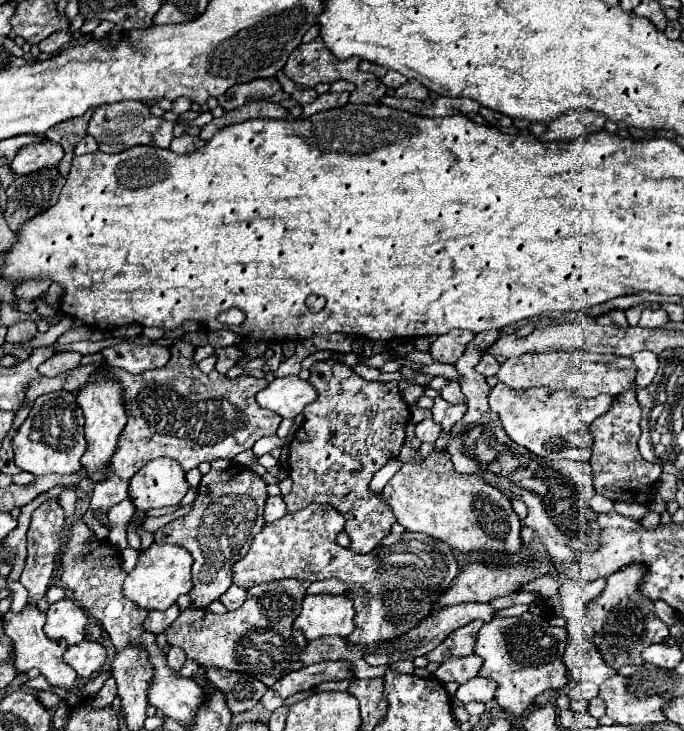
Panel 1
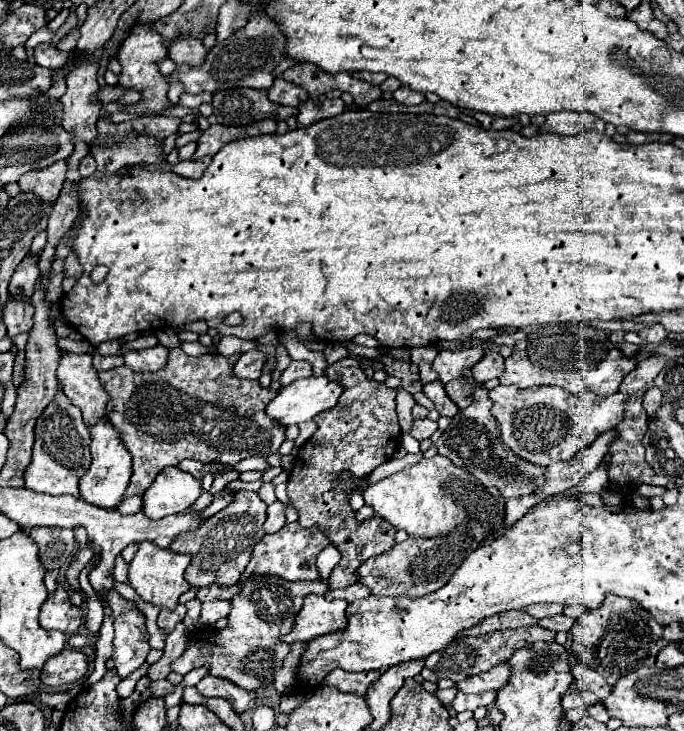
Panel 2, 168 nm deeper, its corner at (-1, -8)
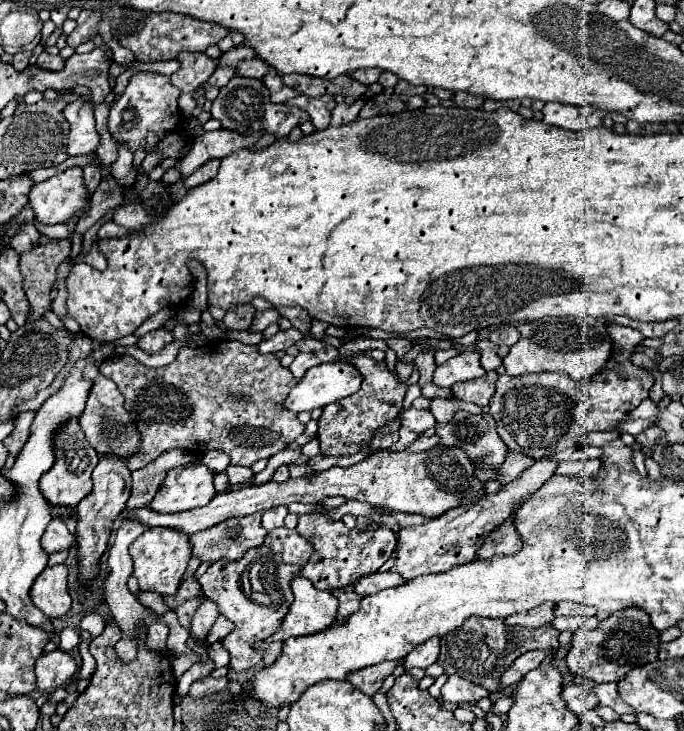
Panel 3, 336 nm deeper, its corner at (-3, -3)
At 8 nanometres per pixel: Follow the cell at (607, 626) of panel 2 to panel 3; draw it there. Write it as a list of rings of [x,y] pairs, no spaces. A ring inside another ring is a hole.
[[[624,608],[610,614],[594,630],[578,630],[572,636],[572,648],[566,656],[566,664],[574,674],[580,674],[594,682],[620,682],[632,668],[654,662],[658,658],[660,634],[652,628],[650,616],[642,608]]]

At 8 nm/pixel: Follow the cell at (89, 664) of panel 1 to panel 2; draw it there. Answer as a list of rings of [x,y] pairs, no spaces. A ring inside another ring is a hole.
[[[66,647],[44,663],[40,679],[44,685],[62,687],[62,685],[72,685],[74,681],[82,679],[86,673],[88,673],[86,655]]]

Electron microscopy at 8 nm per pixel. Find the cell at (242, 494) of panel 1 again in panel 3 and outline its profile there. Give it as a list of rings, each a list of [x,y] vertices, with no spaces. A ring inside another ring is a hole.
[[[256,512],[244,518],[224,520],[208,530],[192,534],[192,558],[208,564],[214,564],[220,558],[240,560],[248,548],[258,548],[266,538],[266,530],[262,528],[260,518],[262,514]]]

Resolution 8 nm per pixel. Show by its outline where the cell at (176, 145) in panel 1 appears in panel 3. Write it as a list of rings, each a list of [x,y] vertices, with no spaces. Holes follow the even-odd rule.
[[[208,160],[208,164],[202,164],[196,172],[192,172],[192,176],[184,178],[184,186],[194,188],[194,186],[200,186],[200,184],[212,180],[218,172],[218,166],[220,166],[220,160]]]

